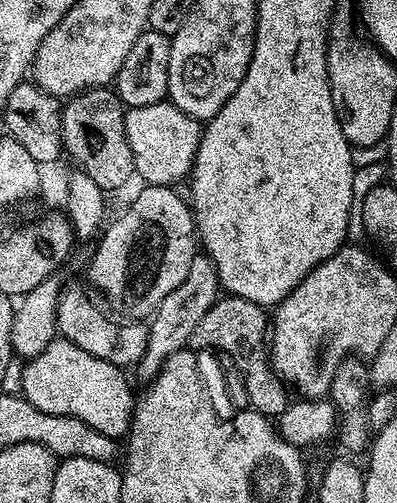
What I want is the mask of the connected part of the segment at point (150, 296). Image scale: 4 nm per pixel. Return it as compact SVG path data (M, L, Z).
M144 185L141 190L128 210L99 234L96 254L88 265L91 288L101 293L106 305L108 300L107 308L113 314L124 319L151 318L158 303L186 279L190 263L198 256L196 222L189 202L178 199L167 185Z

